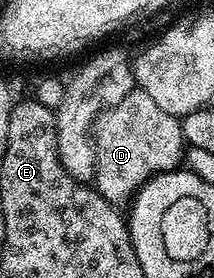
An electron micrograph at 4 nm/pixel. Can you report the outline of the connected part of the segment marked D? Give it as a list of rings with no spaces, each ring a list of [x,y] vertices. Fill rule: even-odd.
[[[140,90],[127,94],[127,98],[123,98],[123,102],[105,109],[97,117],[93,124],[93,145],[97,151],[97,170],[95,173],[97,193],[108,204],[114,206],[128,205],[137,195],[137,191],[153,176],[158,176],[161,172],[180,169],[187,149],[187,143],[181,129],[181,120],[159,110],[155,98],[151,98],[151,94]]]

